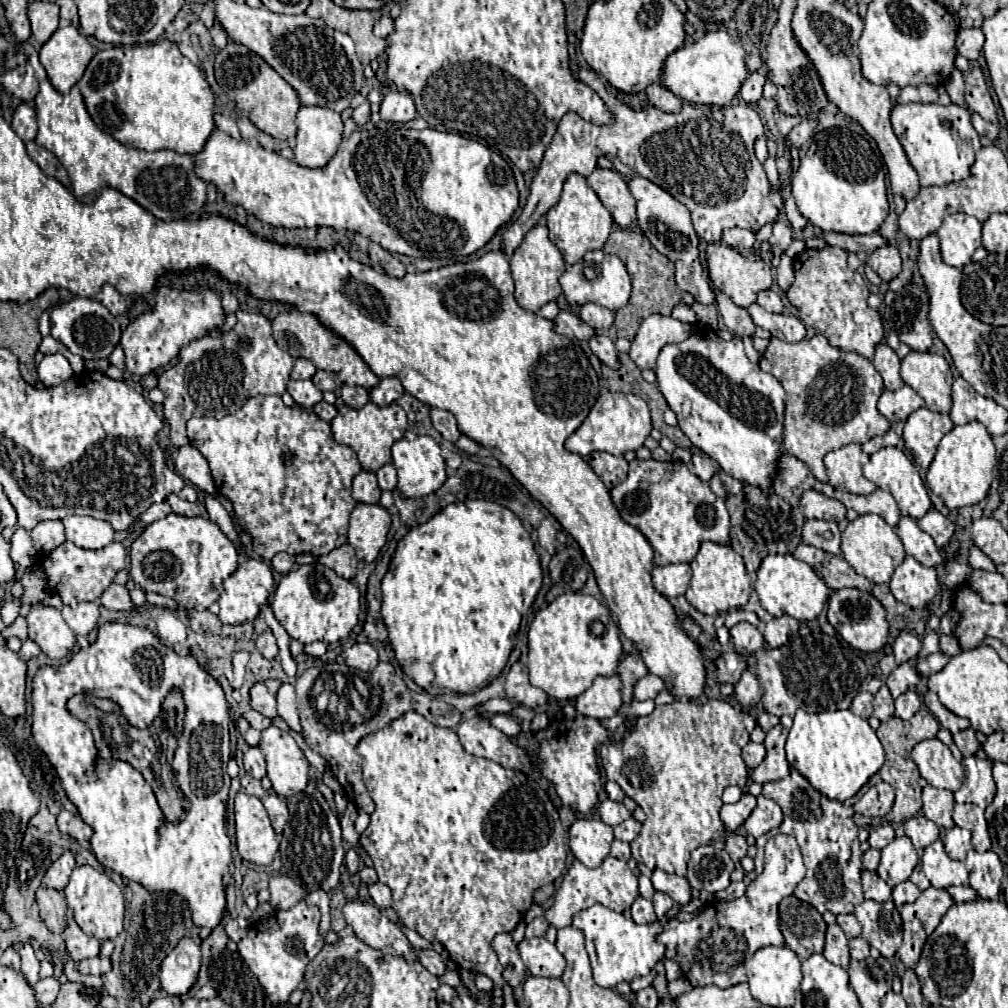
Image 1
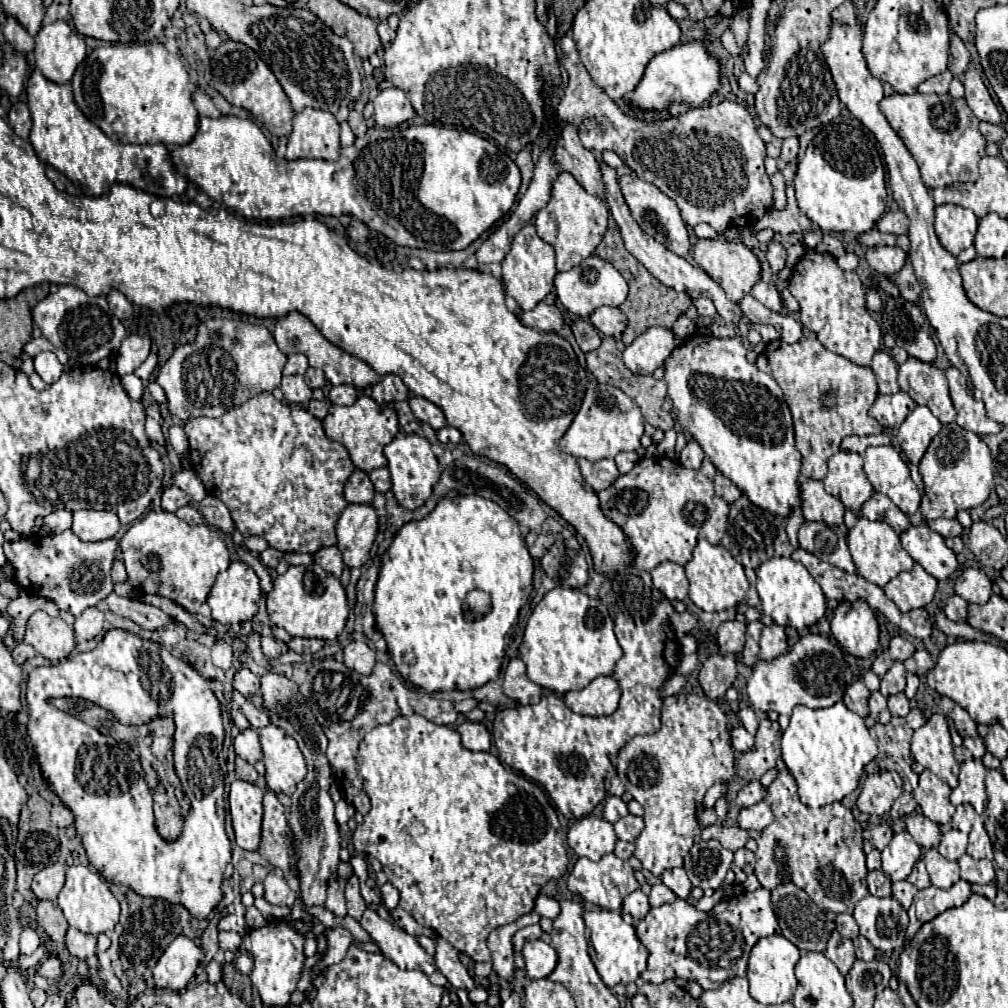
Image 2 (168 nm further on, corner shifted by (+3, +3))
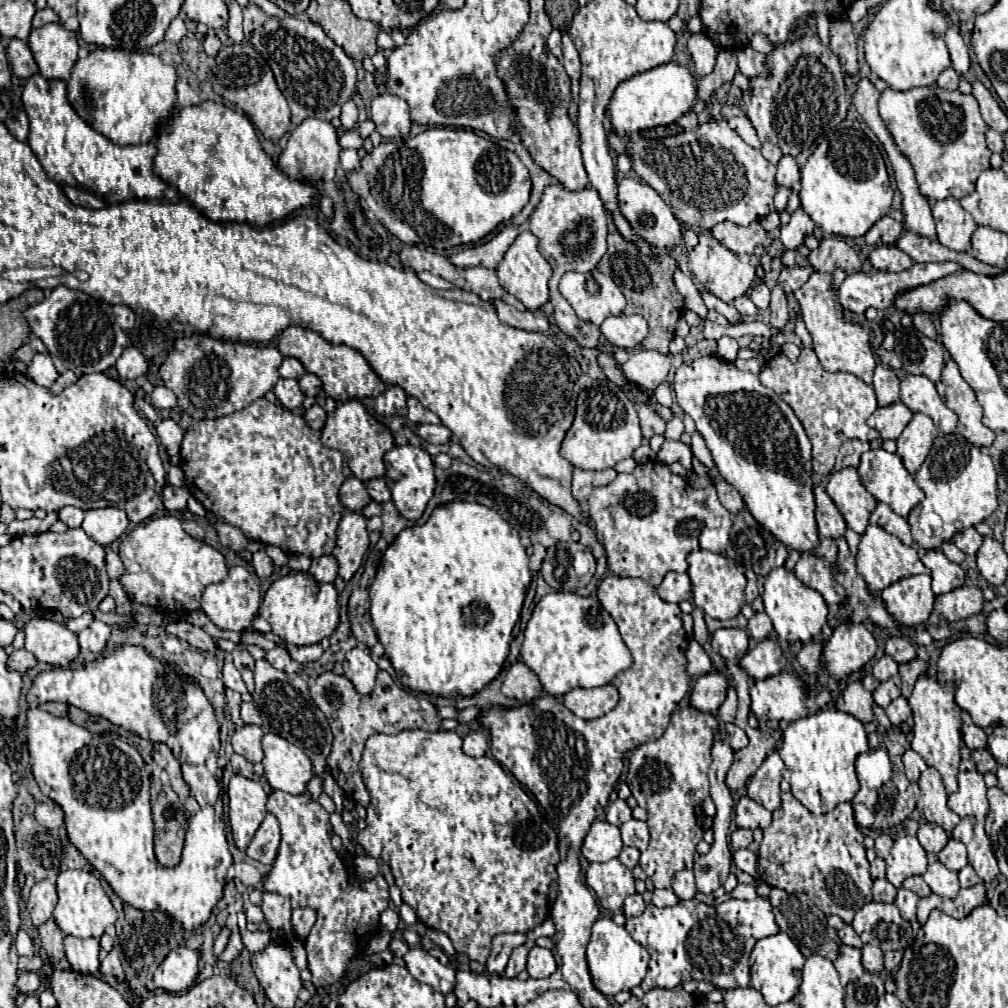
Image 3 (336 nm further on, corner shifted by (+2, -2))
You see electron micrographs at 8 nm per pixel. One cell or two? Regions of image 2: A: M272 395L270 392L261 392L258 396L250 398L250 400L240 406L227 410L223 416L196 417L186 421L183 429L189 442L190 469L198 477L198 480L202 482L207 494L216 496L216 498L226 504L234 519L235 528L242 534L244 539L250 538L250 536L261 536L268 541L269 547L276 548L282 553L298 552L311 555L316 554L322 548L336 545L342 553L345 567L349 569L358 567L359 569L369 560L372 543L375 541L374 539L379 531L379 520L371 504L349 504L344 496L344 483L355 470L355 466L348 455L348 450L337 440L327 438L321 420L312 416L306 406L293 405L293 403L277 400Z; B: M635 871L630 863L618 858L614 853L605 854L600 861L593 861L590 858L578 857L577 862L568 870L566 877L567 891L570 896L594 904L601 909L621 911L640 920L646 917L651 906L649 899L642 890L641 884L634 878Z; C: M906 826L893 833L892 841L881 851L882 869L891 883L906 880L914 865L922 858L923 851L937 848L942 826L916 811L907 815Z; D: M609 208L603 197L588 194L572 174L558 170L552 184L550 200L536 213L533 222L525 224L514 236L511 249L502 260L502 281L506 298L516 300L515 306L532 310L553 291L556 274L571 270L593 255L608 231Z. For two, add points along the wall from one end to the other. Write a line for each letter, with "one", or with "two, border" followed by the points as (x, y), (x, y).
A: two, border (348, 503), (341, 511), (335, 523), (336, 544)
B: two, border (639, 889), (634, 889), (622, 901), (621, 910)
C: two, border (903, 829), (910, 834), (923, 850)
D: two, border (533, 221), (535, 231), (553, 249), (557, 272)

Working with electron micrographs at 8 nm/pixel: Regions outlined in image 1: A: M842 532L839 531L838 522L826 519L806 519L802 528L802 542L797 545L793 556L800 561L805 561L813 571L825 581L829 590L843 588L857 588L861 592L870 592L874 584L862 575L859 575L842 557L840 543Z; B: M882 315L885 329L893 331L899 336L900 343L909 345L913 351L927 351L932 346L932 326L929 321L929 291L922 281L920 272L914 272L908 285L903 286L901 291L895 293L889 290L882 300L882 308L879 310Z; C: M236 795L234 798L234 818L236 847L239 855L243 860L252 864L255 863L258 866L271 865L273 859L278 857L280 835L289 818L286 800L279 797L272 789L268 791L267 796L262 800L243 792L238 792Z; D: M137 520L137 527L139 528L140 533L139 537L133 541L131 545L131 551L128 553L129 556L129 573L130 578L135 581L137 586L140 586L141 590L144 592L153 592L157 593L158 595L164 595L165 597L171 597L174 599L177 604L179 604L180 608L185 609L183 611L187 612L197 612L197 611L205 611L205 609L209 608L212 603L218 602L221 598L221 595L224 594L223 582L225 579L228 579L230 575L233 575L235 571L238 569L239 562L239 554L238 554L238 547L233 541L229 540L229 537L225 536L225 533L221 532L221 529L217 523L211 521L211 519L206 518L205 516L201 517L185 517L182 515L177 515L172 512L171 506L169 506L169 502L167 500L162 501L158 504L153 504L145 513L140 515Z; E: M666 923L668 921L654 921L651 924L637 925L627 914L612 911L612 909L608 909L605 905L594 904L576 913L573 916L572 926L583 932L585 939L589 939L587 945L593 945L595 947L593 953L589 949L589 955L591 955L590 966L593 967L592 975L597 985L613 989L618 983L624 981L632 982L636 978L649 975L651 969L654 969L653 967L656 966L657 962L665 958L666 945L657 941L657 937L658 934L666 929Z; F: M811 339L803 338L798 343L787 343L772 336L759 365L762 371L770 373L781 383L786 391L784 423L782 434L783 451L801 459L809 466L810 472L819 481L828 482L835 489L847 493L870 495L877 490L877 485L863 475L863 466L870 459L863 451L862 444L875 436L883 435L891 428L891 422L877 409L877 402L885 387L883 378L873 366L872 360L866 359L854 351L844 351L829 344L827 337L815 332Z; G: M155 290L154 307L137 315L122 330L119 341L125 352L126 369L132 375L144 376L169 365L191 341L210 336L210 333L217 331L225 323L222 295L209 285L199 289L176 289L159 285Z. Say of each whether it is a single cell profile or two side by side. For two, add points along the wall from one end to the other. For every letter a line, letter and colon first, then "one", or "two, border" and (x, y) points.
A: two, border (802, 542), (804, 541), (827, 552), (841, 555)
B: one
C: two, border (262, 800), (261, 802), (272, 824), (272, 828), (279, 836)
D: two, border (171, 513), (154, 520), (141, 531)
E: one
F: two, border (861, 444), (859, 442), (848, 442), (829, 450), (824, 455), (823, 463), (828, 481)
G: one

